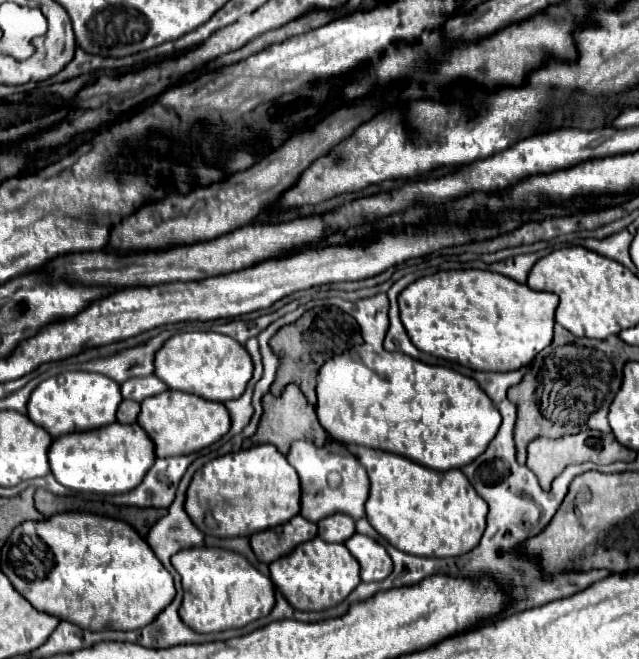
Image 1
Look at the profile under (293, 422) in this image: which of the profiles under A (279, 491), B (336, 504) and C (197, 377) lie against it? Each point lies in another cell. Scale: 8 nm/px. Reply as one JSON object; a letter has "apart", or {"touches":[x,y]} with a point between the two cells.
{"A":{"touches":[272,444]},"B":{"touches":[306,440]},"C":"apart"}

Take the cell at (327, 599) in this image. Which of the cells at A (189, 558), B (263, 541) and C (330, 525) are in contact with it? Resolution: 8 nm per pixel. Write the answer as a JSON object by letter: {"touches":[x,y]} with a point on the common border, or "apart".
{"A":{"touches":[272,582]},"B":{"touches":[292,549]},"C":{"touches":[330,542]}}

